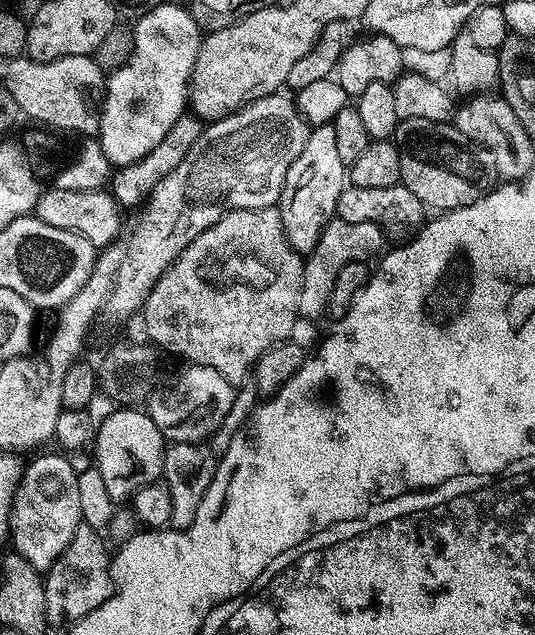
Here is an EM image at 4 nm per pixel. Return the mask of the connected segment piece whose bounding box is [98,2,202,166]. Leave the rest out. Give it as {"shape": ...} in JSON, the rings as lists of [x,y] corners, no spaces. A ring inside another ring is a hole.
{"shape":[[[161,2],[144,15],[144,24],[136,20],[135,24],[140,28],[140,52],[134,52],[136,60],[128,60],[107,77],[104,109],[98,112],[98,139],[113,166],[133,164],[146,158],[146,154],[150,154],[150,150],[154,150],[154,146],[158,146],[158,142],[162,142],[185,115],[192,67],[202,39],[197,17],[184,20],[187,10],[180,4]],[[156,24],[168,28],[168,56],[164,56],[164,36],[160,36],[160,52],[156,52],[156,36],[152,36]],[[184,24],[192,28],[192,32],[188,32],[188,36],[192,36],[192,40],[188,40],[192,48],[184,48]],[[144,28],[148,28],[148,36],[144,36]]]}

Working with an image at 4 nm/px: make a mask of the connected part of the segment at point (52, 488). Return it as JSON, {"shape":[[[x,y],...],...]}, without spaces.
{"shape":[[[67,455],[40,456],[37,460],[28,460],[24,475],[20,477],[20,485],[16,487],[14,502],[12,503],[12,523],[10,525],[10,544],[13,544],[15,555],[26,558],[30,566],[44,574],[54,566],[54,562],[70,546],[70,538],[74,538],[74,530],[82,523],[80,516],[84,512],[84,504],[80,501],[80,480],[72,469]]]}

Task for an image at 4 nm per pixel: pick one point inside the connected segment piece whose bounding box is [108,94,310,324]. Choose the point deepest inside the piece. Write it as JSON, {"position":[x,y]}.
{"position":[241,161]}

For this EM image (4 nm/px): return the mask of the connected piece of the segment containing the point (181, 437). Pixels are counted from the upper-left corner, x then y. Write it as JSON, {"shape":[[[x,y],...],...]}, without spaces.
{"shape":[[[201,364],[188,366],[177,378],[176,384],[169,388],[158,388],[147,397],[149,400],[146,411],[154,426],[158,426],[158,430],[164,435],[165,441],[174,444],[199,444],[207,441],[222,426],[237,394],[234,385],[222,378],[218,370]]]}

